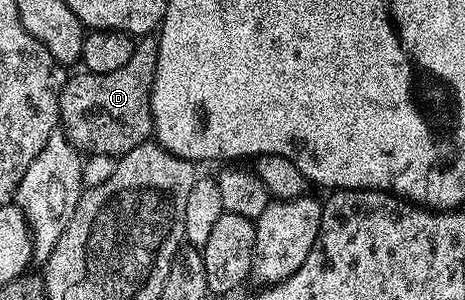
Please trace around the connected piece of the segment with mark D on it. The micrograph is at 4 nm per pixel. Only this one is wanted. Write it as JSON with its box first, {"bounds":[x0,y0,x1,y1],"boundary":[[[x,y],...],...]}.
{"bounds":[58,37,156,153],"boundary":[[[144,37],[135,44],[129,60],[121,68],[113,71],[94,73],[81,70],[81,75],[72,75],[58,91],[58,123],[64,138],[69,139],[73,147],[88,151],[116,151],[123,153],[139,143],[149,142],[152,135],[152,114],[148,108],[148,93],[152,81],[152,72],[156,65],[156,44],[151,38]]]}

